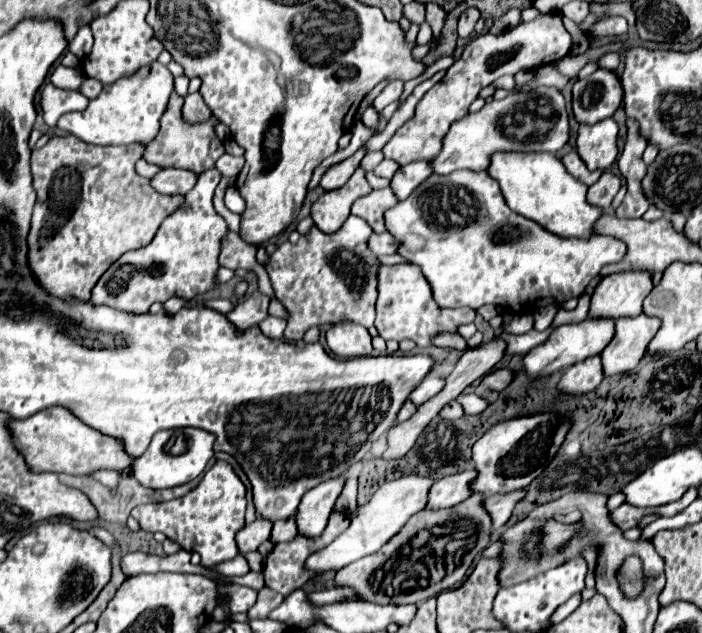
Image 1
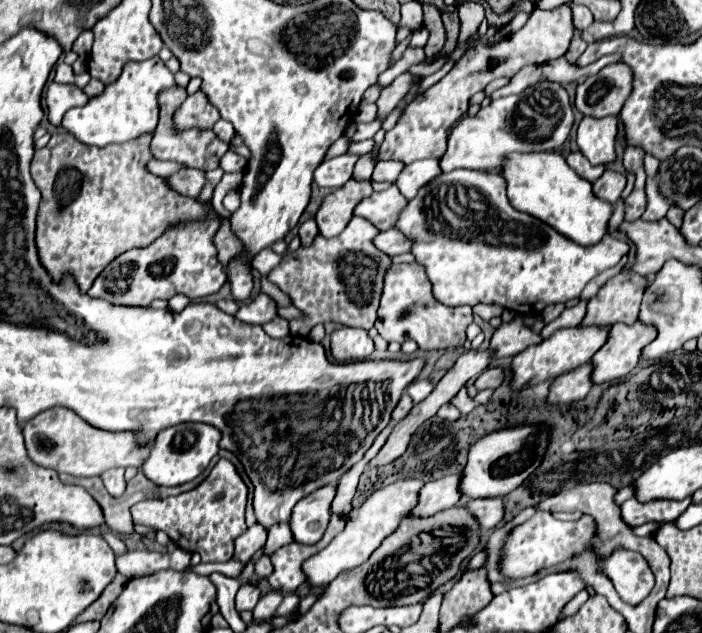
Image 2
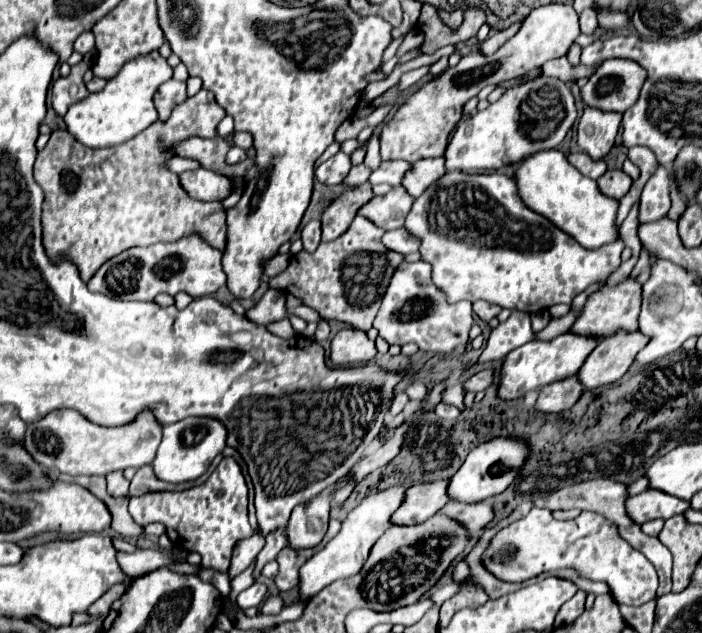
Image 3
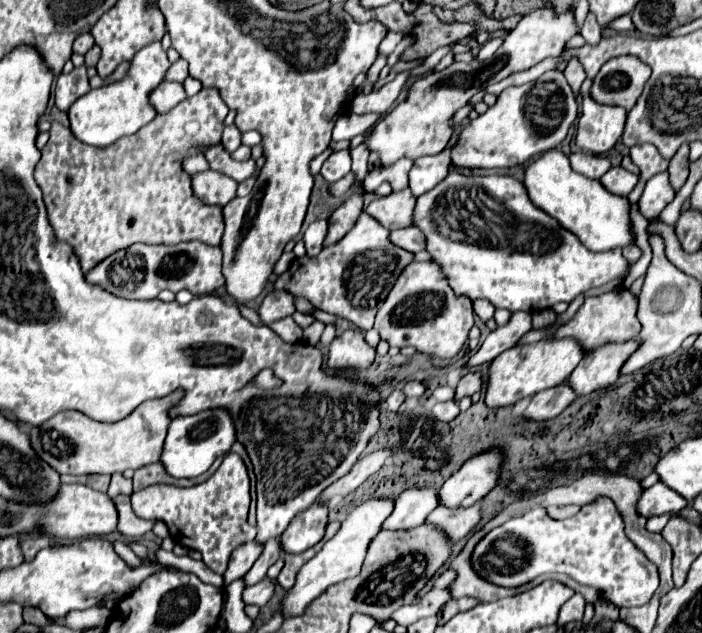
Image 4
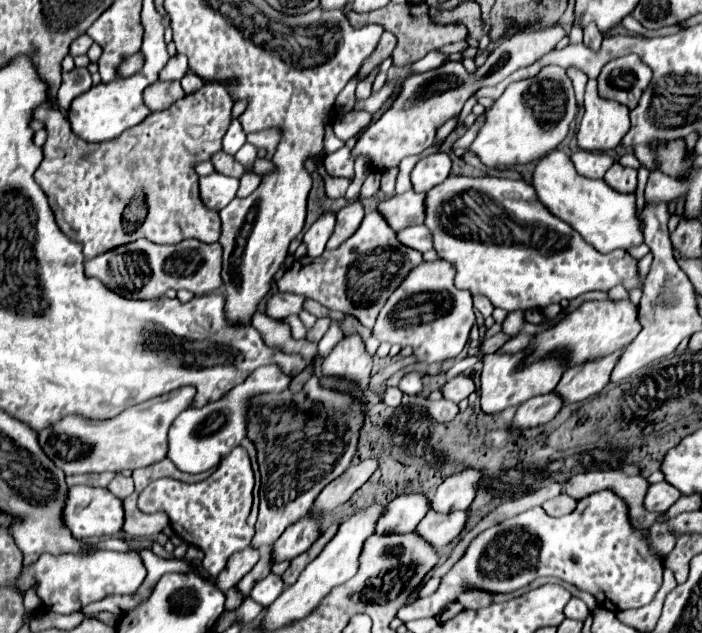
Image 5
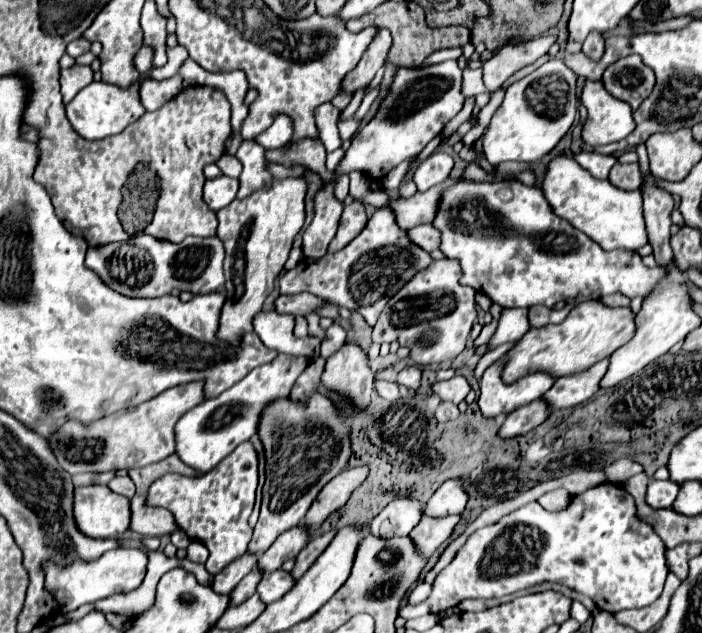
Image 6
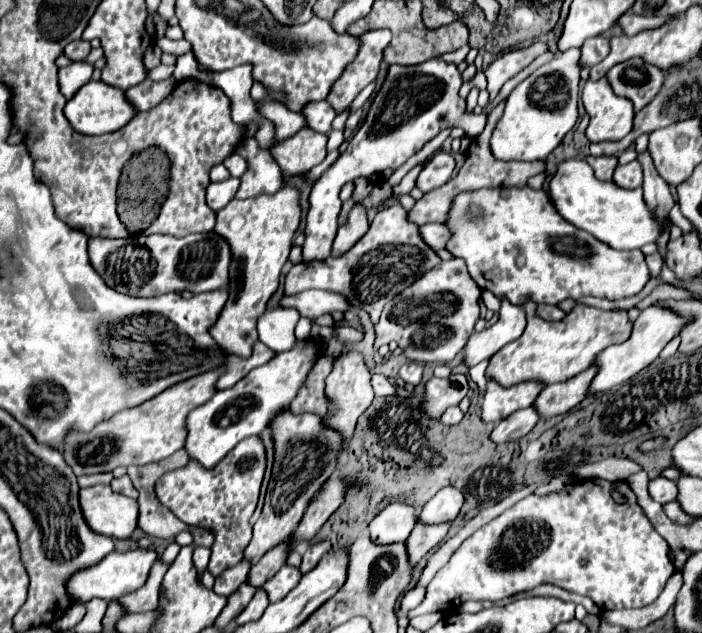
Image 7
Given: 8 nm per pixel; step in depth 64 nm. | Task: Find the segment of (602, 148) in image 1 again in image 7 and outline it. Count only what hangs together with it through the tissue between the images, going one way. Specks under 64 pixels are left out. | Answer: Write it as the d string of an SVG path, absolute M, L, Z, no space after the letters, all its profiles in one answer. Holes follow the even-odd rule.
M606 78L598 82L586 82L582 90L582 102L590 116L586 136L590 142L620 140L632 130L634 104L612 92Z

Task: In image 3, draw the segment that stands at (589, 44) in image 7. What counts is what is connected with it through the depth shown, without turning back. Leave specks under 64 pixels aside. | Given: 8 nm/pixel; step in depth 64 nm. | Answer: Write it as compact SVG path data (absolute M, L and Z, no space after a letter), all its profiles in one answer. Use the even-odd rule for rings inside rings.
M588 8L580 14L580 28L582 28L582 34L586 34L586 36L592 36L598 30L598 18L592 8Z

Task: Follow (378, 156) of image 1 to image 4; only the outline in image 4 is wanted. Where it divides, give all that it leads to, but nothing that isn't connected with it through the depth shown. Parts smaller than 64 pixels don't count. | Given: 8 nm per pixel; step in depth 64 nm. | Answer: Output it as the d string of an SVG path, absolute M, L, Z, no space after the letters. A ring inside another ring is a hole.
M350 172L348 176L340 178L338 182L328 184L328 192L330 192L332 196L344 196L344 194L346 194L346 192L352 188L352 184L354 184L354 174Z

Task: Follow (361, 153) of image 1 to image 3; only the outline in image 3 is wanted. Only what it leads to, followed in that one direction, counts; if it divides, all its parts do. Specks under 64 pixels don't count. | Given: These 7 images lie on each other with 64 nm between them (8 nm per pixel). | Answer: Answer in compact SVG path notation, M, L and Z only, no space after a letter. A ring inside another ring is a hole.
M338 152L336 156L316 168L316 178L326 185L338 185L347 176L351 166L350 156L344 152Z

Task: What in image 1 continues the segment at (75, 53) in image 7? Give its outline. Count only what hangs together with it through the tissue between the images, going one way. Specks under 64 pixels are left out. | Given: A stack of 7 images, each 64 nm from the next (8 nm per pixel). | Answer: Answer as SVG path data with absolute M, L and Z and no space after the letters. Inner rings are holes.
M82 26L78 30L78 34L76 34L76 38L68 44L68 50L82 60L84 56L88 56L90 48L92 48L92 32L90 32L90 26Z

